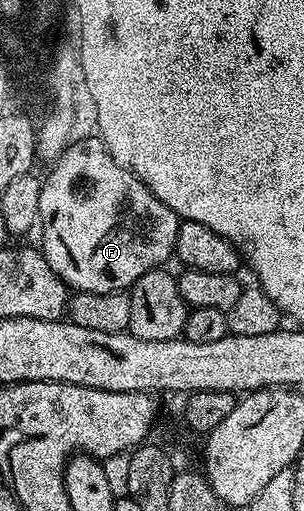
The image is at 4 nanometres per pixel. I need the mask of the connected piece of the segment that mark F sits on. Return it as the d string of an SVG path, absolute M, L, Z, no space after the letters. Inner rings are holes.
M92 137L68 146L42 180L41 205L38 226L43 227L43 256L49 261L53 273L57 273L68 288L76 292L113 293L127 291L137 277L162 268L163 263L175 254L179 215L169 209L131 171L125 170L107 152L102 139Z

